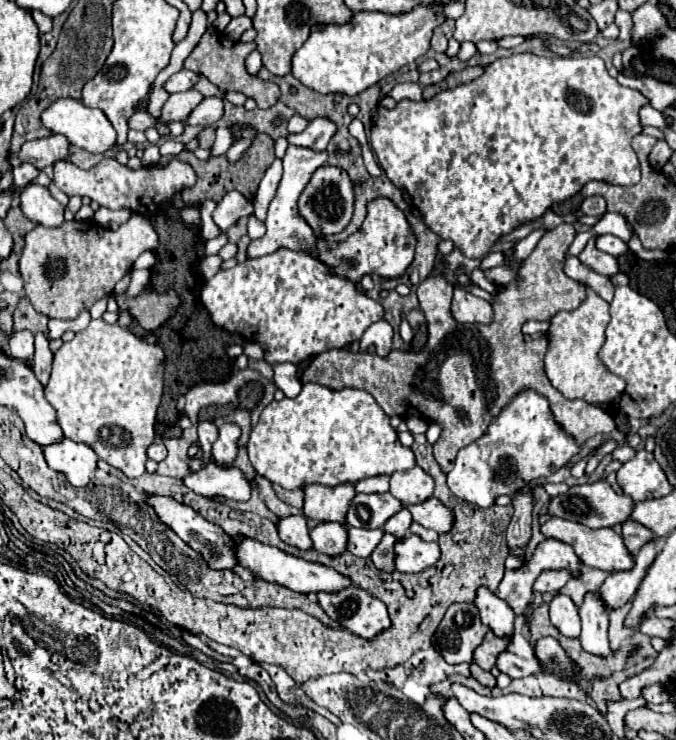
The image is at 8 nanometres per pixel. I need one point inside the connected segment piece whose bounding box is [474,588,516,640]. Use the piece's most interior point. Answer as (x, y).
(496, 615)

